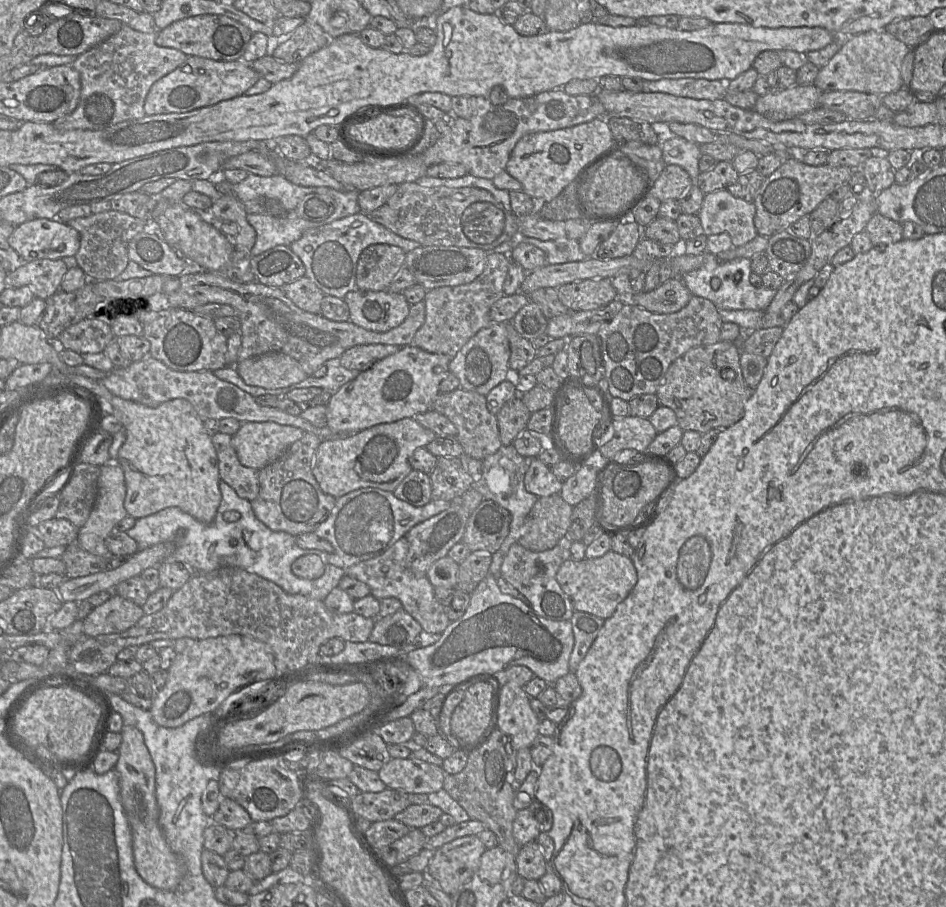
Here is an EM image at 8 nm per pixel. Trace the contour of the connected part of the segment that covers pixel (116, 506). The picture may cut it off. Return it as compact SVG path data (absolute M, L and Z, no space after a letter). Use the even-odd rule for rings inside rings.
M105 464L100 467L100 475L98 478L98 493L95 505L89 515L86 523L78 529L76 543L83 548L85 551L103 557L104 559L108 559L108 568L109 568L109 559L111 558L111 554L105 544L105 540L107 536L114 529L115 525L120 522L122 519L128 516L125 508L124 508L124 500L126 496L126 485L125 485L125 477L124 472L120 465L108 465Z

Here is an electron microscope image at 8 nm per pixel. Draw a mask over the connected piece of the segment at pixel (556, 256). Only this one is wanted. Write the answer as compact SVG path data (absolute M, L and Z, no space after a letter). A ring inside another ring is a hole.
M519 236L517 240L536 246L546 254L546 263L550 265L583 261L587 257L581 251L577 240L558 238L556 240L541 241L536 238Z

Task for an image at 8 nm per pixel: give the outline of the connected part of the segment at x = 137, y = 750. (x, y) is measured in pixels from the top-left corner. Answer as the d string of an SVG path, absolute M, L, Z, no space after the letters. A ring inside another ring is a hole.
M124 725L119 759L115 766L119 775L120 799L132 831L134 865L140 877L150 886L172 891L185 875L185 866L171 850L159 825L160 810L155 794L155 765L141 731Z

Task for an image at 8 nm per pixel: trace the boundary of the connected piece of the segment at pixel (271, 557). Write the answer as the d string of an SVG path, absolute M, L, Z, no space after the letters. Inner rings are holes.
M221 478L219 490L221 503L210 524L198 521L177 507L169 507L136 519L134 526L126 533L137 542L138 551L160 543L172 543L173 552L165 558L164 562L183 564L193 574L208 573L221 566L236 566L275 583L288 594L300 594L320 601L324 601L331 590L338 587L340 579L344 576L344 570L328 564L327 553L315 549L302 549L296 544L295 536L269 529L257 519L250 501L240 498ZM227 511L238 512L240 518L235 522L225 522L223 514ZM304 555L317 555L323 560L326 566L321 577L306 580L293 574L292 563Z

